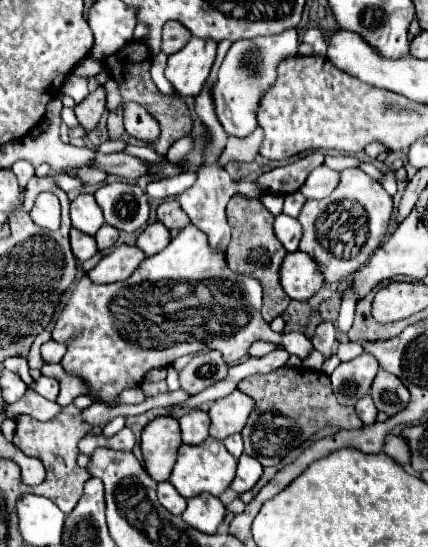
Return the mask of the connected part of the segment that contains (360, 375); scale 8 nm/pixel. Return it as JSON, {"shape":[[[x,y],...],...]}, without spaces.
{"shape":[[[367,352],[349,362],[341,362],[331,374],[337,402],[343,406],[355,406],[357,400],[361,400],[361,396],[369,394],[377,370],[379,362]]]}

